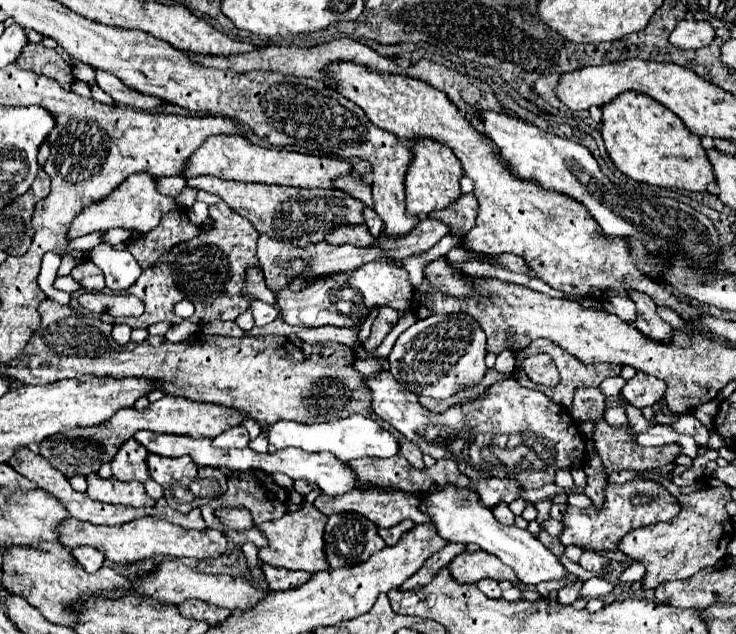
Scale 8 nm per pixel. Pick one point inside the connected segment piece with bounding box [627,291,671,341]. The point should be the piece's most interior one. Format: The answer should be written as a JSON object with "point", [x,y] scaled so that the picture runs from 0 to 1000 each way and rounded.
{"point":[880,506]}

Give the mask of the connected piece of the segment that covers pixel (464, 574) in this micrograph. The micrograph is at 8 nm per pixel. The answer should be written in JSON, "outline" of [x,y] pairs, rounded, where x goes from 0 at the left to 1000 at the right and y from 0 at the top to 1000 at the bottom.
{"outline":[[[662,869],[626,872],[613,885],[610,897],[624,920],[648,920],[651,913],[667,910],[667,913],[675,913],[675,916],[689,913],[689,916],[700,920],[702,926],[711,926],[711,920],[705,920],[697,910],[694,894],[681,888],[681,882],[673,882],[673,875],[662,875]]]}

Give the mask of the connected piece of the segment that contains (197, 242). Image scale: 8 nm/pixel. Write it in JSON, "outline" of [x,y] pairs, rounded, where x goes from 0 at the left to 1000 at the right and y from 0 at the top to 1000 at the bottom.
{"outline":[[[303,317],[284,326],[284,342],[287,349],[292,349],[289,358],[276,358],[276,364],[265,377],[238,386],[208,421],[197,424],[192,437],[178,450],[178,465],[186,465],[192,468],[192,475],[197,475],[197,494],[189,503],[155,503],[148,495],[136,495],[136,503],[154,513],[173,511],[181,519],[200,519],[202,513],[216,506],[243,509],[246,503],[238,503],[238,497],[232,494],[232,478],[246,472],[257,472],[265,481],[265,494],[257,500],[260,509],[273,513],[292,503],[322,503],[322,497],[338,484],[338,468],[327,462],[327,450],[333,424],[352,415],[346,405],[352,368],[333,342],[314,333],[314,326],[308,326],[308,320]]]}

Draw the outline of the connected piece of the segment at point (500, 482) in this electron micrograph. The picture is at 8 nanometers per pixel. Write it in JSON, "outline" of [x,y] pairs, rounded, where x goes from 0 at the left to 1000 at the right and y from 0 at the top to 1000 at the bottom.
{"outline":[[[651,756],[648,759],[648,778],[654,784],[654,793],[659,800],[670,800],[675,793],[697,793],[705,778],[711,774],[711,768],[705,762],[700,762],[700,756]]]}

